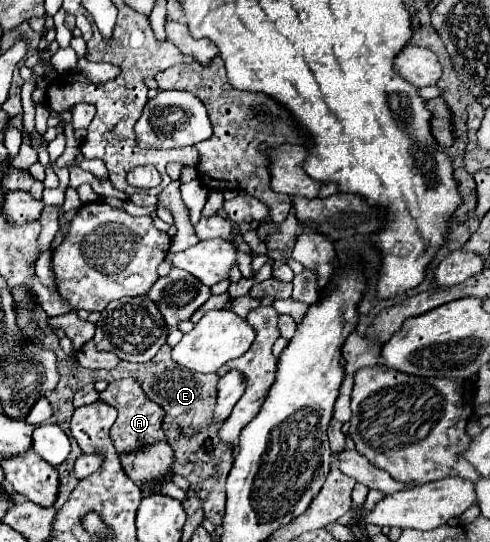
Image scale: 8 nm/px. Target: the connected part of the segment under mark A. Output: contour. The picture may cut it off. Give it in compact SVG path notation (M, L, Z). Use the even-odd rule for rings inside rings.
M135 378L111 382L107 386L107 390L99 394L99 398L103 402L115 406L119 412L115 424L111 426L111 440L119 454L129 454L129 452L141 450L143 446L153 446L155 442L165 440L165 432L161 428L163 408L157 402L151 402L151 398L147 398L147 394L143 394L143 388L139 386L139 382L135 382Z

